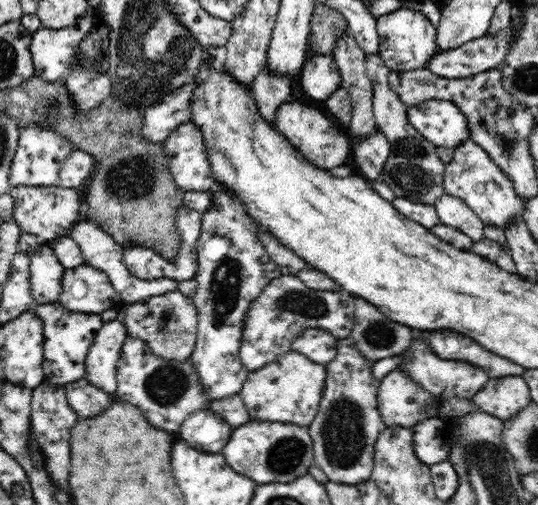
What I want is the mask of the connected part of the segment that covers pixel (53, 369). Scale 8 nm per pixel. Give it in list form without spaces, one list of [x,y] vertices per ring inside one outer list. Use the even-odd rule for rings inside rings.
[[[59,301],[35,304],[31,310],[40,317],[44,326],[44,373],[48,385],[63,387],[64,384],[86,378],[85,361],[89,347],[97,331],[103,326],[100,313],[73,312]]]

